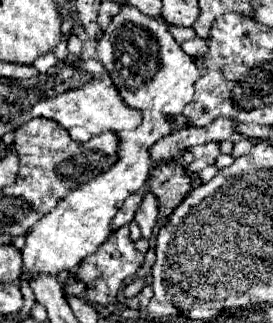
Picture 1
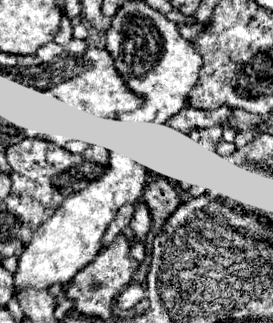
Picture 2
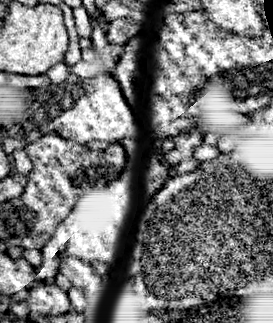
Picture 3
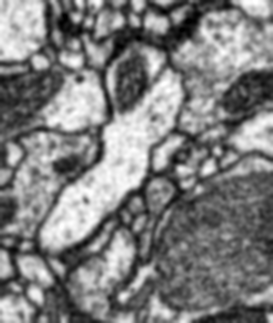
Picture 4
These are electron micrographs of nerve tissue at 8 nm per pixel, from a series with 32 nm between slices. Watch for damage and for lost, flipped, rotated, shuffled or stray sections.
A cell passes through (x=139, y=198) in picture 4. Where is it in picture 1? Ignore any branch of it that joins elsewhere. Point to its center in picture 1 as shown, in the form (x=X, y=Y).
(x=147, y=217)

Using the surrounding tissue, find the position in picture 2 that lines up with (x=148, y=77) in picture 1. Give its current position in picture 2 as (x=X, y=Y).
(x=154, y=61)

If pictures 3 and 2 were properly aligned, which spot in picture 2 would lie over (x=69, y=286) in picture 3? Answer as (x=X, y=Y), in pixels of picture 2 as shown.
(x=21, y=312)

